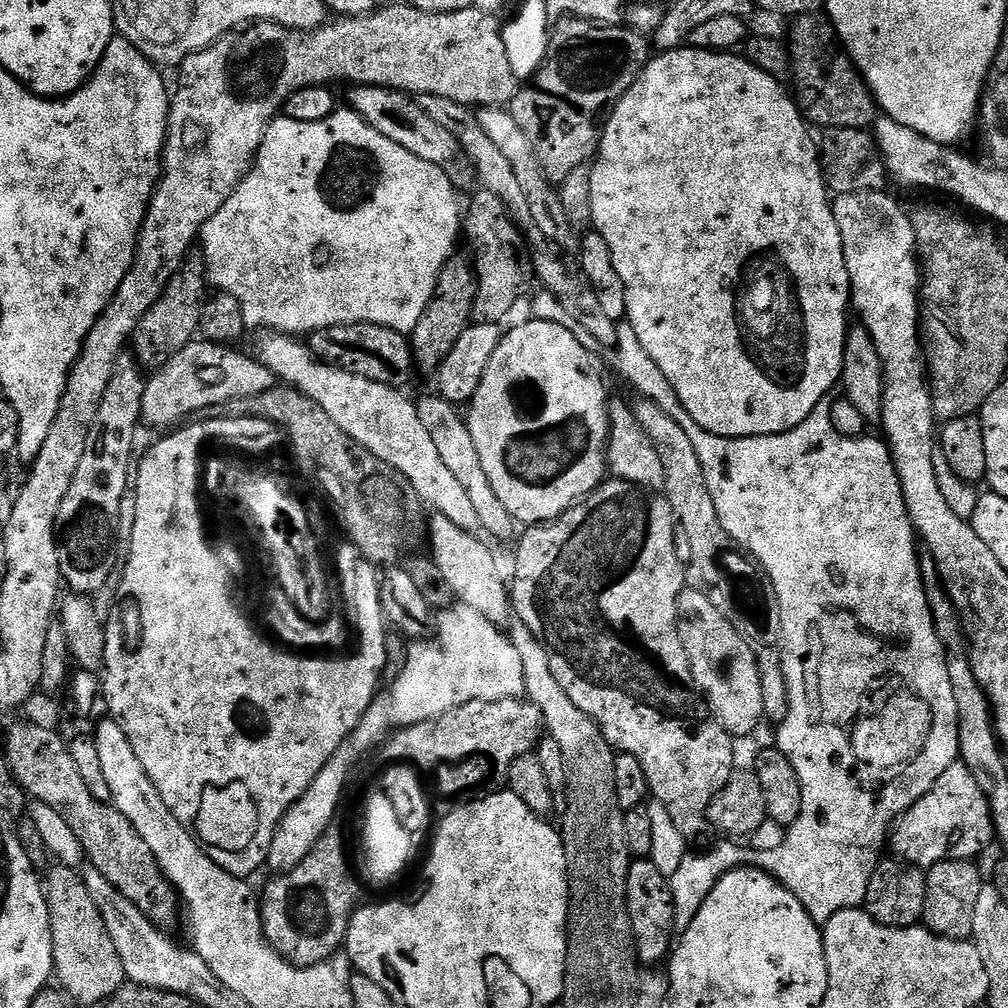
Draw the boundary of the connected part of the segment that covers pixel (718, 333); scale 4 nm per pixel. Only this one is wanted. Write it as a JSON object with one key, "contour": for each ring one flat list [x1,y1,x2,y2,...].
{"contour":[[681,46,671,50,664,50,656,55,660,56,654,57,655,55,653,55,651,59,645,63,643,70,640,71,640,76,630,86,628,93,617,102,616,107,612,109,610,115,607,117,606,123,603,125,602,135,599,137,598,147,594,153,594,163,591,165,591,223,594,225,595,231,599,232,600,237,602,237,606,242,606,246,610,246,610,258,614,262,614,270,618,270,618,278,622,278,622,286,624,287,624,293,626,294,627,323,631,324,643,349,646,350,646,354,650,354,650,358,658,366,658,370,662,370,662,374,666,374,666,382,670,382,674,394,682,402,682,406,690,414,690,418,694,418,694,422,698,422,698,426,702,426,702,430,706,430,715,436,725,436,727,440,741,440,742,438,750,438,751,436,777,436,783,432,789,432,790,430,797,428,798,425,800,425,801,422,816,409,818,402,829,395,827,392,830,391,835,384,837,387,838,381,841,379,844,370,843,340,848,337,849,325,845,323,837,326,837,340,829,342,828,352,817,351,815,355,813,355,812,363,808,365,806,372,807,375,810,374,816,376,816,388,812,384,796,384,793,388,783,388,780,384,771,384,771,382,764,377,767,375,765,375,762,369,758,366,748,364,747,357,740,352,740,341,736,340,736,324,732,324,733,305,730,289,732,289,732,276,736,276,736,268,740,268,740,260,744,260,744,256,748,256,748,252,756,252,758,248,774,246,775,248,780,248,780,253,784,256,784,260,788,260,788,268,792,268,792,272,796,272,796,280,800,283,800,296,804,296,804,305,806,305,807,313,813,316,813,318,820,318,820,316,840,316,844,311,849,311,850,289,852,283,850,282,848,271,846,270,846,258,844,257,844,251,842,250,842,234,838,230,836,216,832,213,832,200,830,199,828,185,824,183,824,171,820,169,820,153,818,151,817,141,815,139,812,141,811,138,808,137,808,131,810,131,809,125,806,123,805,117,802,115,797,101,790,95,789,89,787,92,787,90,784,89,785,85,781,83,781,81,774,79,769,72,763,72,758,65,753,64,751,60,745,58,743,55,729,54,727,52,707,52,701,48,693,48,691,46]]}

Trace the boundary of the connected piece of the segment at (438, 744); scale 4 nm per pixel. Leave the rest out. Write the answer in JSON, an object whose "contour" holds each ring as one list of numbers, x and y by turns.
{"contour":[[517,698,514,700,475,700,474,702,466,702,462,706,458,706,454,710,450,710,446,714,442,714,437,720,428,720,425,722,425,724,415,724,415,726,412,728,406,728,397,731,395,735,393,735,391,739,389,739,387,743,385,743,383,747,379,749,379,752,381,751,380,756,382,759,392,760,388,762,400,762,396,760,404,759,403,763,405,765,411,766,422,777,422,784,424,780,425,786,423,785,423,787,426,789,427,795,429,797,435,798,435,796,437,796,437,798,440,800,452,800,455,798,455,796,468,796,464,798,483,798,492,795,493,792,501,791,501,789,505,787,510,766,517,758,519,758,519,756,529,755,529,753,535,749,532,747,539,742,540,732,542,736,542,721,540,718,540,712,527,699]]}

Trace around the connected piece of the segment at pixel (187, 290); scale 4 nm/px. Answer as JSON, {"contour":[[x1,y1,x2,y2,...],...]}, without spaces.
{"contour":[[181,267,175,274,168,279,168,285,165,286,163,294,158,298,158,302,142,318,142,322,136,328,134,345,136,352,134,356,145,369,155,370,176,352,180,352,193,343,192,336,202,324,202,305,206,299,206,276,199,267,187,268]]}

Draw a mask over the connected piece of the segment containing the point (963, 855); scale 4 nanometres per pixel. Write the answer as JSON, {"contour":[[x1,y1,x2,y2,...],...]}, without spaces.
{"contour":[[953,762,948,765,946,774,942,774,942,778,938,778,938,782,934,782,934,786,929,792,926,793,922,798,918,798,918,802,914,802,914,806,903,809,899,813,900,821,894,824,894,831,890,836,890,848,893,848,895,855,899,857,905,864,913,865,921,870,927,870,932,868,935,864,941,864,944,860,970,860,975,861,976,855,987,846,988,843,993,843,994,840,994,829,992,826,992,810,988,806,988,796,984,792,983,783,978,779,977,773,971,772,969,768,962,762]]}

